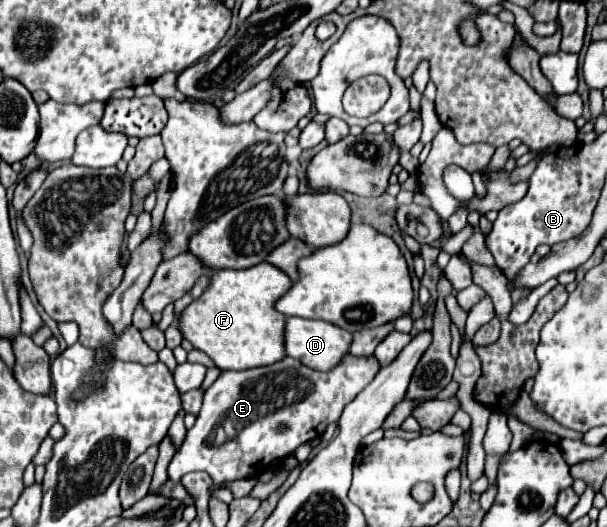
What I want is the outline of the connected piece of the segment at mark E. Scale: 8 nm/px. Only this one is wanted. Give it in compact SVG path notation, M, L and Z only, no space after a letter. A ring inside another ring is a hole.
M346 354L336 368L330 368L328 372L312 370L304 364L300 364L294 358L282 358L276 364L262 366L262 368L250 368L250 370L226 370L218 376L218 380L206 390L202 410L196 418L196 424L188 430L188 436L182 444L182 448L174 454L170 466L168 466L168 478L174 482L180 482L180 478L188 472L202 470L208 472L210 478L218 482L226 480L240 480L240 478L258 478L264 474L266 468L270 468L274 462L282 460L286 454L294 452L300 444L306 444L314 438L320 438L324 434L324 428L332 422L340 420L342 408L350 404L350 400L356 398L358 392L362 392L370 380L380 370L380 364L376 356L350 356ZM278 426L286 426L284 432L278 432Z

